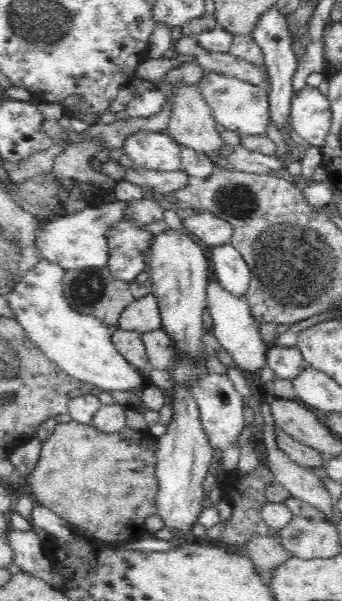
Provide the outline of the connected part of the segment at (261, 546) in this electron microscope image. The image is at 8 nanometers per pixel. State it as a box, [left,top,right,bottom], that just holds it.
[242,537,292,571]

